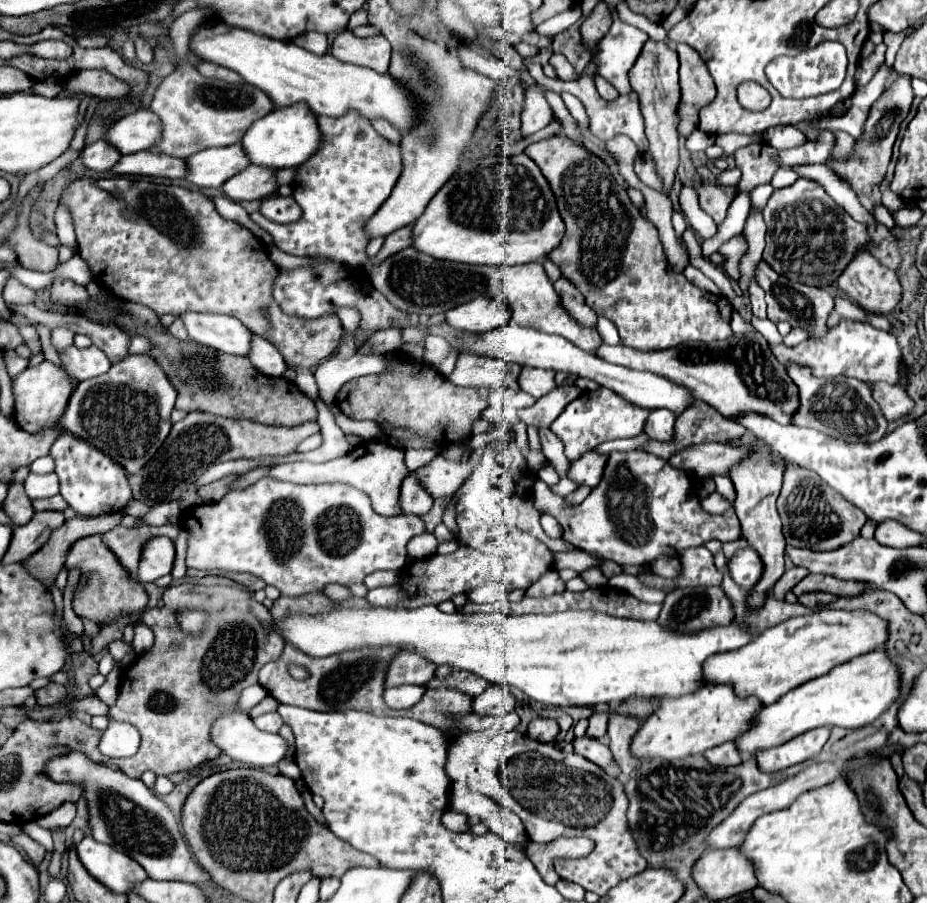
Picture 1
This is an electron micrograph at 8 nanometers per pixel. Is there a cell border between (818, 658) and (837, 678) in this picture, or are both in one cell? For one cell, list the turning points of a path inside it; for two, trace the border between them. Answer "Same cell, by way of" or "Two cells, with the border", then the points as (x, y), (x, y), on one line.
Two cells, with the border (793, 689), (806, 684), (806, 681), (826, 676), (826, 673), (829, 673), (834, 667), (850, 661), (850, 659), (858, 655), (868, 653)

